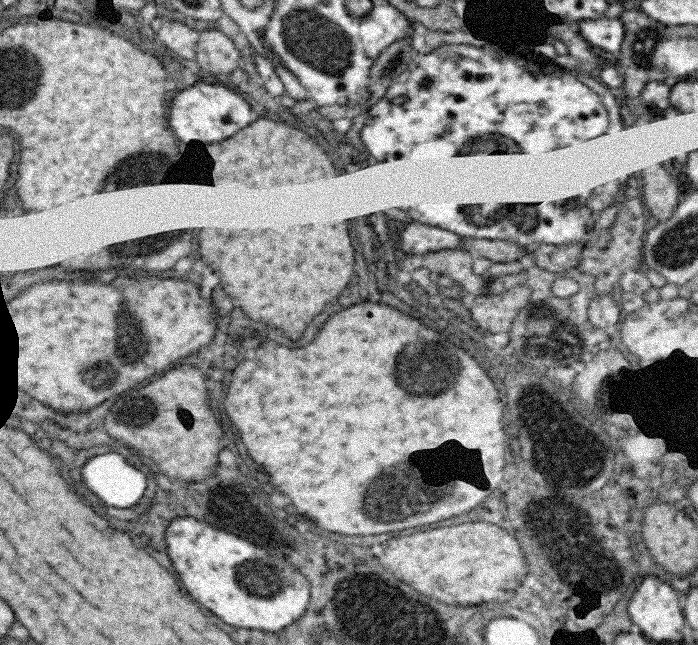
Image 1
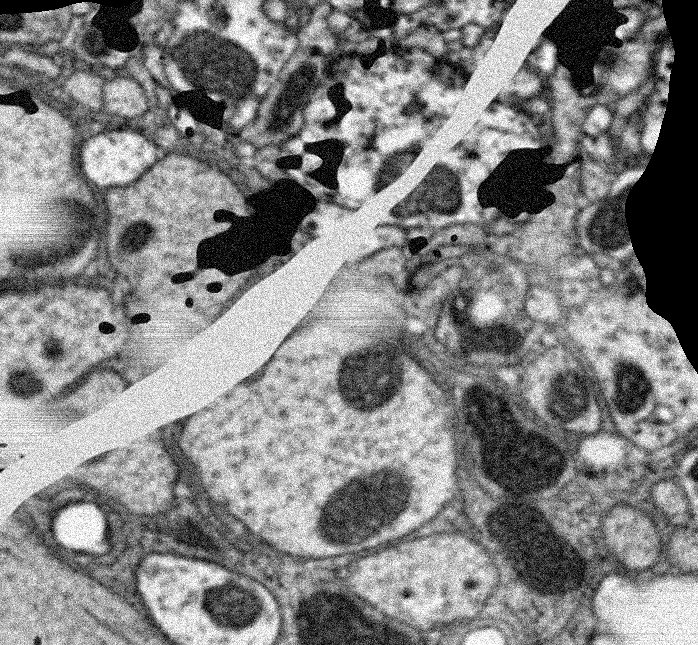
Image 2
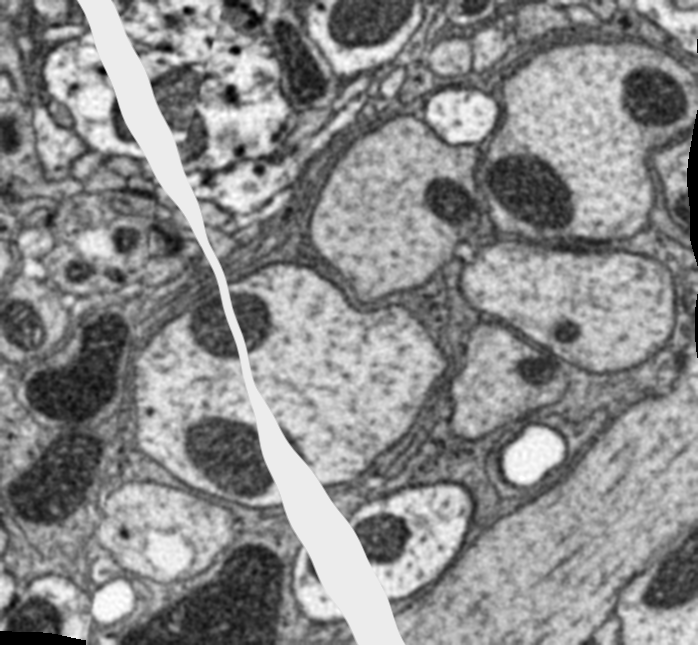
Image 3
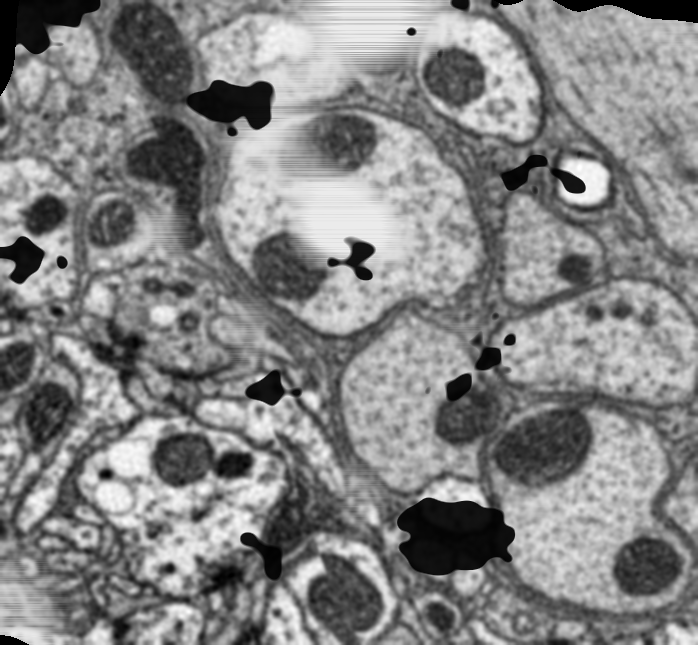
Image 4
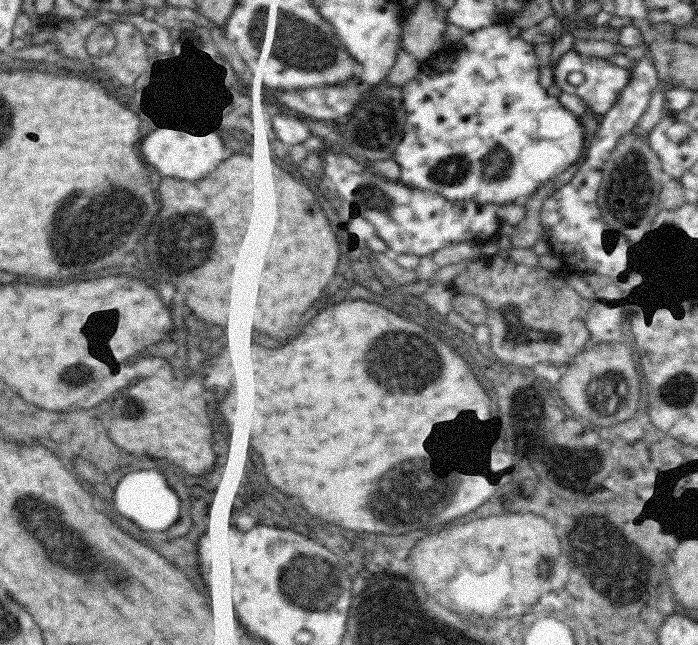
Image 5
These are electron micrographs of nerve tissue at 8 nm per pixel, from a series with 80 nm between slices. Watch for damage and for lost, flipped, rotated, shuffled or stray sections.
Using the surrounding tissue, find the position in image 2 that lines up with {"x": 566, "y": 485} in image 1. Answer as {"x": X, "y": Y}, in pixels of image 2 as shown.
{"x": 524, "y": 485}

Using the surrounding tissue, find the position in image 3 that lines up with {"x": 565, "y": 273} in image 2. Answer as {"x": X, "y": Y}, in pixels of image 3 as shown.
{"x": 14, "y": 203}

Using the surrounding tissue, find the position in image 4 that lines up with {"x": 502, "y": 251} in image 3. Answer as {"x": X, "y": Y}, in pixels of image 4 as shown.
{"x": 520, "y": 385}

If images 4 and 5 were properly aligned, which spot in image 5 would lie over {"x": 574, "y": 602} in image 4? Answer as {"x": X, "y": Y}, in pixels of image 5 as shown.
{"x": 50, "y": 71}

